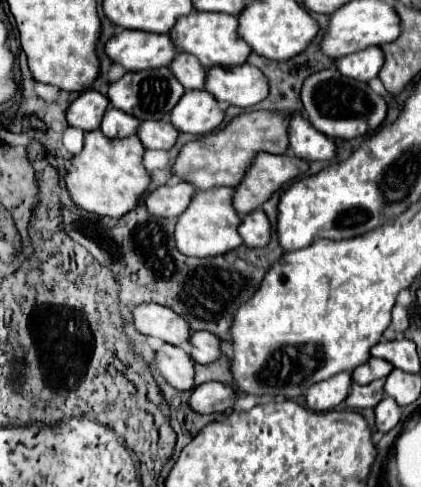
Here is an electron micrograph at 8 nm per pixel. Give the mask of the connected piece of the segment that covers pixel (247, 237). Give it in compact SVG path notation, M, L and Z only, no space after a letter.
M256 209L254 213L248 213L242 219L240 225L240 235L248 247L266 247L270 243L272 235L272 225L262 209Z

